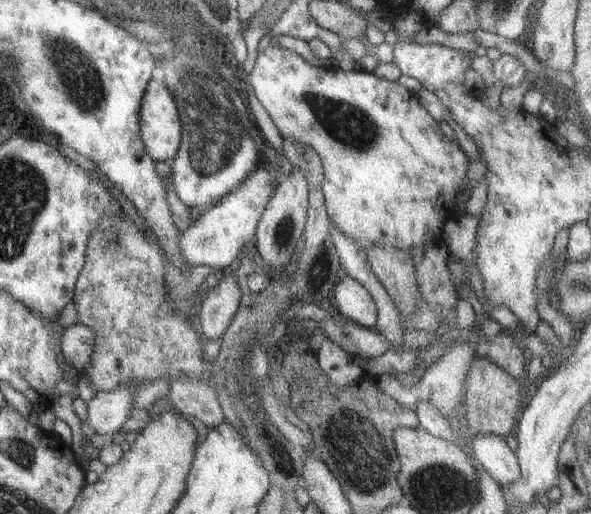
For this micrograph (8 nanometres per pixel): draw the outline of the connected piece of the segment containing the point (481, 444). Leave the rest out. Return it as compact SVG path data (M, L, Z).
M476 435L472 439L474 456L500 486L518 481L522 472L518 458L506 444L505 436Z

